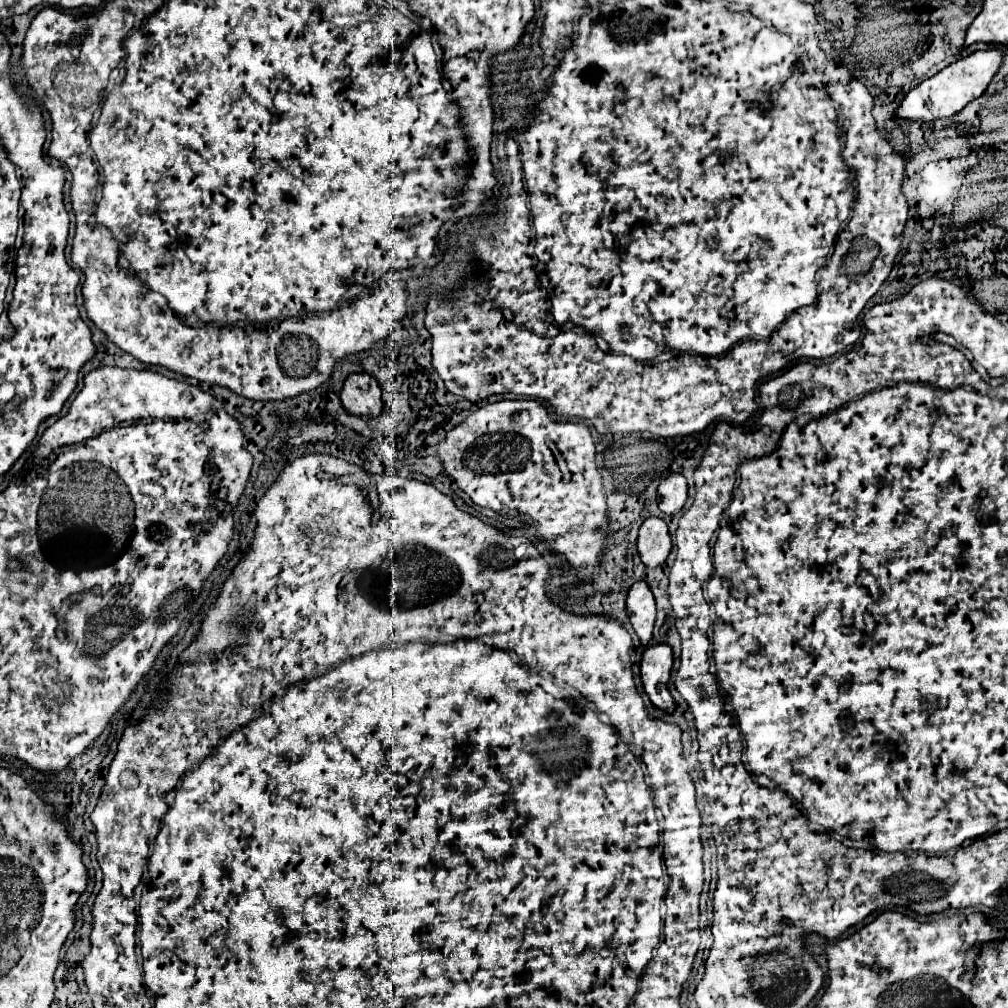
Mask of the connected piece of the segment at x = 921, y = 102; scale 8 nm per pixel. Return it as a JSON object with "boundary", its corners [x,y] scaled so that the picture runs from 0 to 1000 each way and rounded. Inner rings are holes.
{"boundary":[[[989,49],[967,51],[959,57],[943,63],[941,66],[938,66],[930,74],[918,78],[910,86],[906,86],[896,96],[894,104],[888,110],[888,116],[900,118],[900,120],[928,120],[928,118],[934,118],[934,116],[945,116],[961,100],[965,100],[965,98],[969,98],[977,92],[977,88],[979,88],[983,76],[987,74],[987,70],[991,68],[991,64],[993,64],[993,53]]]}

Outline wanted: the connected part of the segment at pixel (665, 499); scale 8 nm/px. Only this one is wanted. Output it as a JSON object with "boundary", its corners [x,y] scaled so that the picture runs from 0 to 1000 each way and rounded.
{"boundary":[[[666,469],[662,471],[656,481],[654,481],[654,505],[662,511],[668,511],[676,507],[676,503],[682,497],[682,477],[676,469]]]}

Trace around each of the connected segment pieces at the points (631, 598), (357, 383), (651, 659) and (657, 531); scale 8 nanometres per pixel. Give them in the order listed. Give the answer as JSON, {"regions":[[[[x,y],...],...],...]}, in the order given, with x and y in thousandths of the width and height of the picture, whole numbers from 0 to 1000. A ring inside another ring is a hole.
{"regions":[[[[632,576],[624,582],[622,588],[622,608],[626,614],[626,620],[636,634],[638,640],[646,636],[648,630],[648,618],[650,618],[650,594],[640,576]]],[[[364,370],[344,374],[338,388],[338,400],[344,410],[364,416],[372,416],[382,404],[376,380]]],[[[662,638],[642,640],[636,650],[636,676],[646,697],[658,705],[668,705],[670,695],[662,684],[668,648]]],[[[642,513],[634,523],[632,545],[642,563],[656,561],[666,547],[666,533],[662,519],[654,513]]]]}

